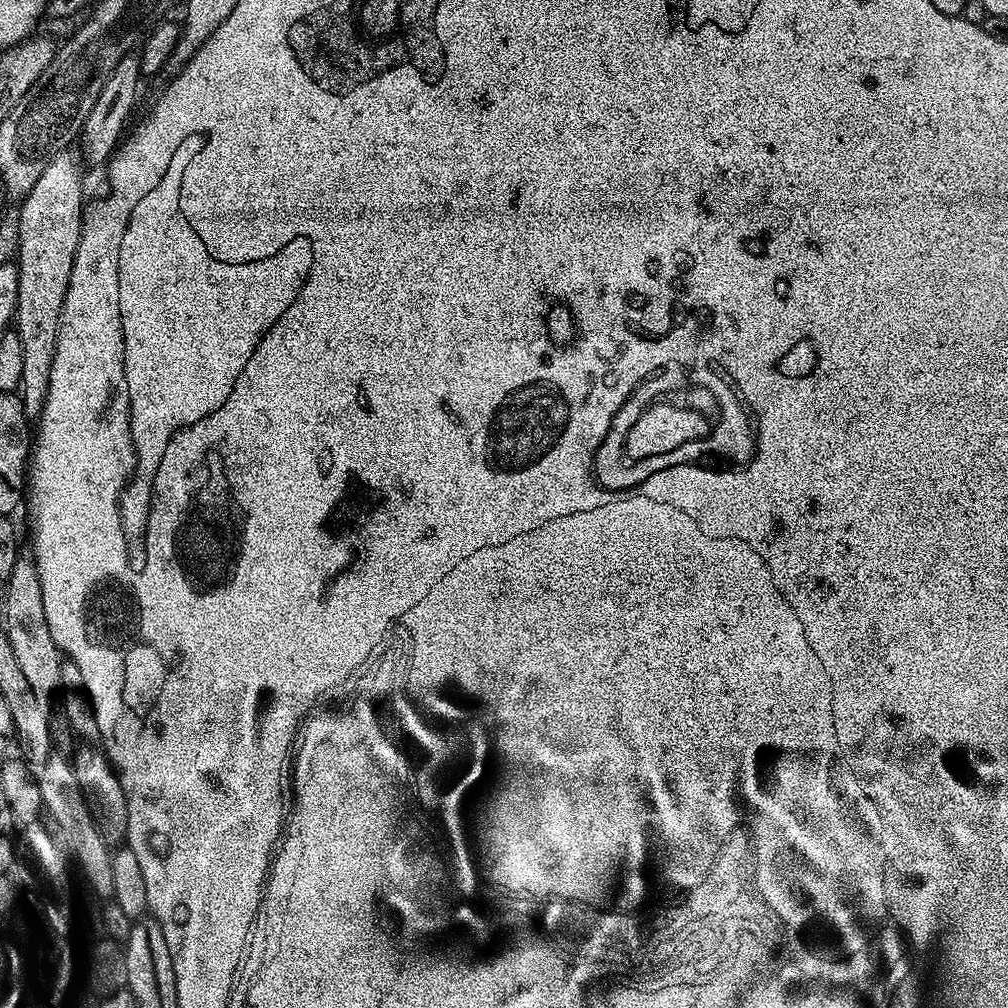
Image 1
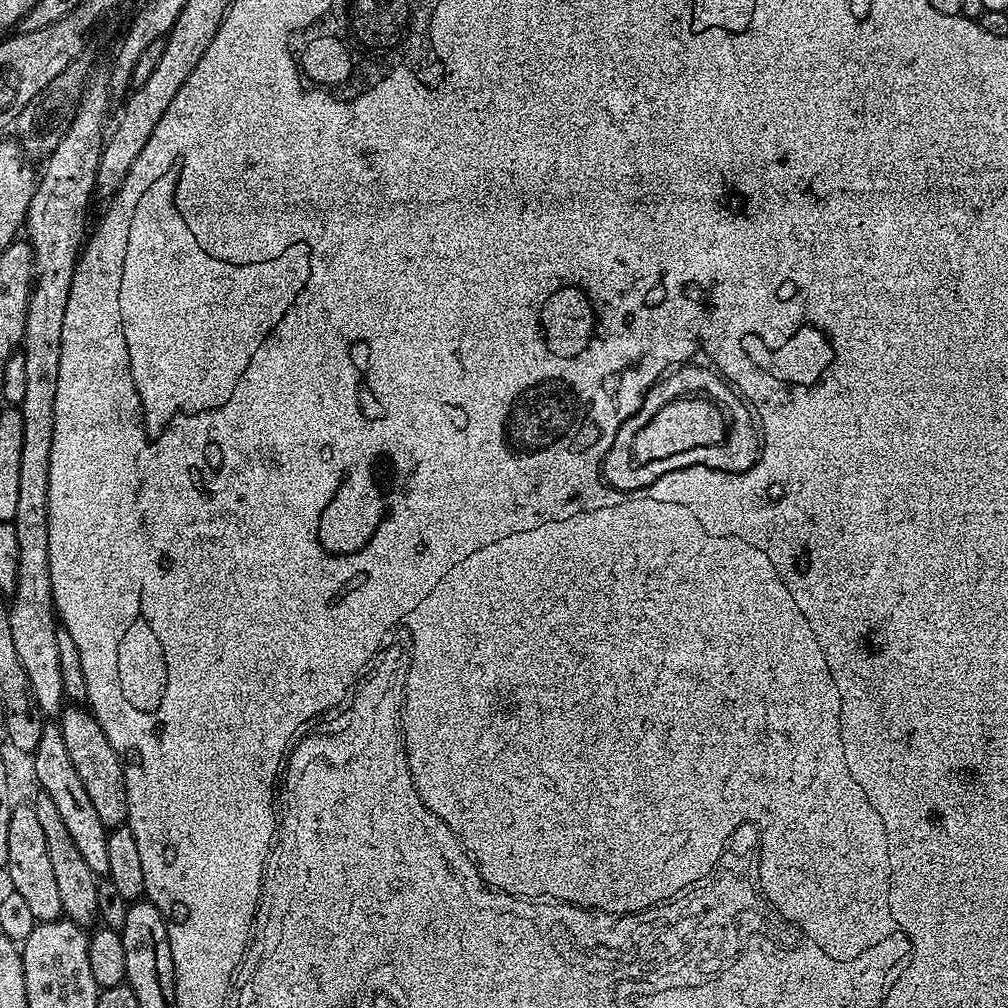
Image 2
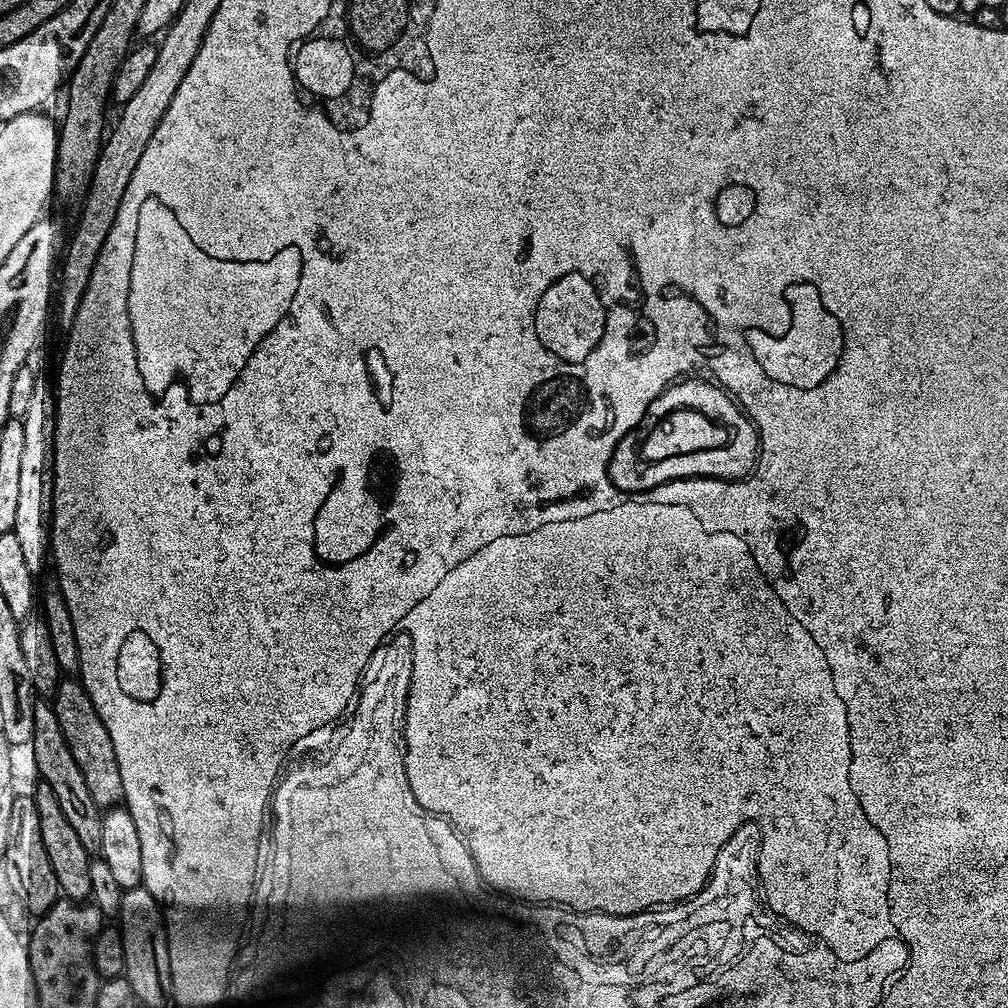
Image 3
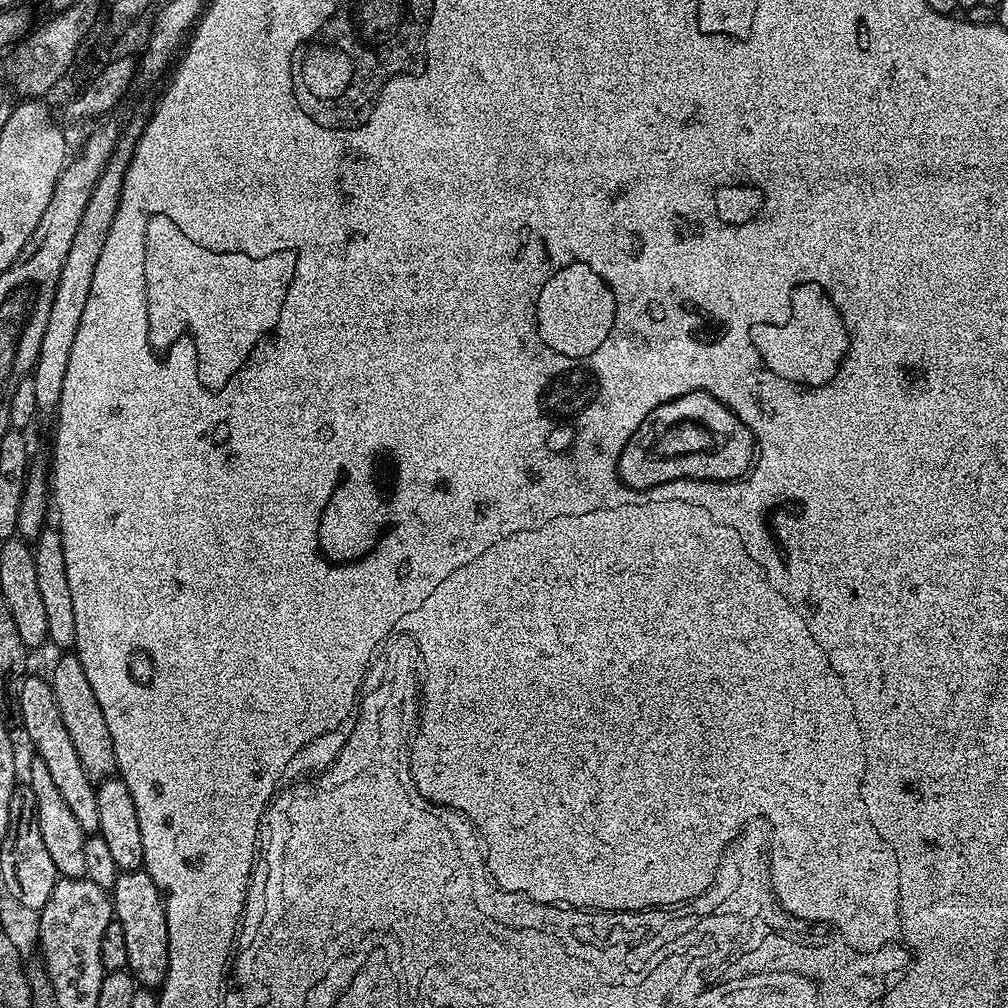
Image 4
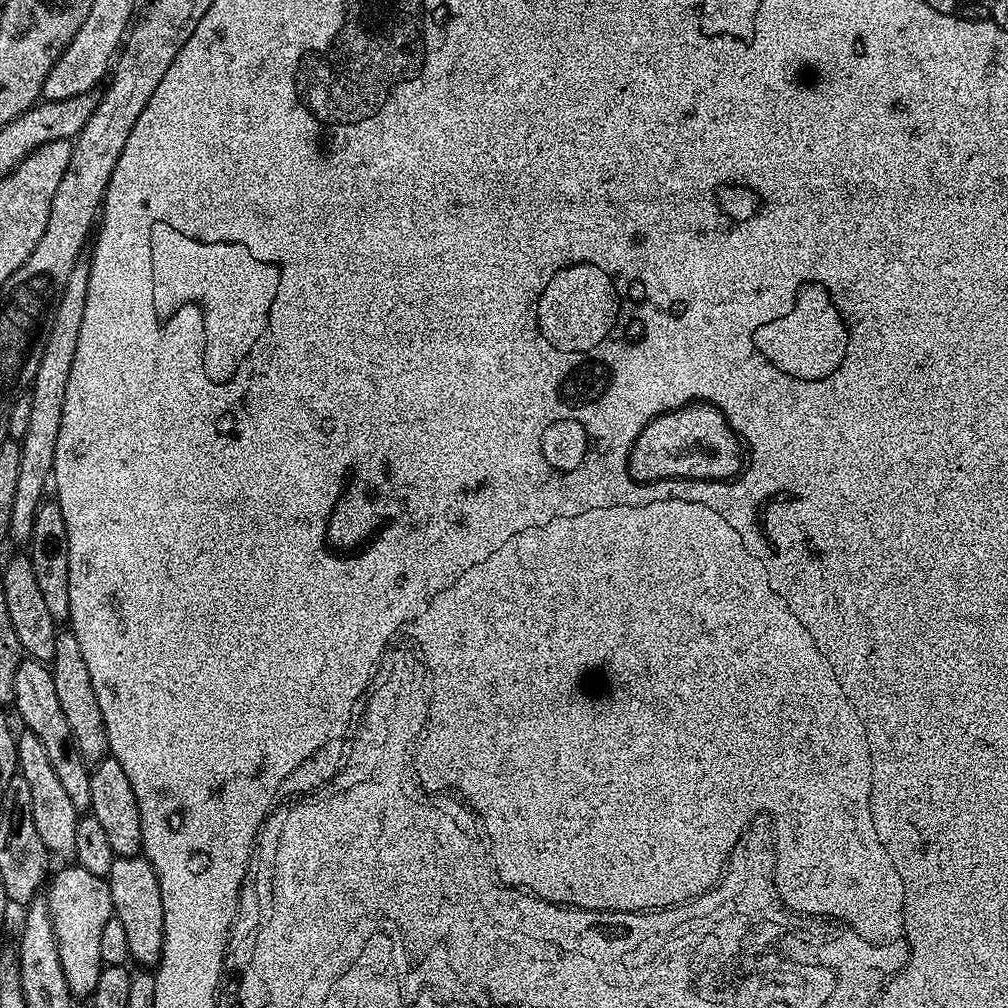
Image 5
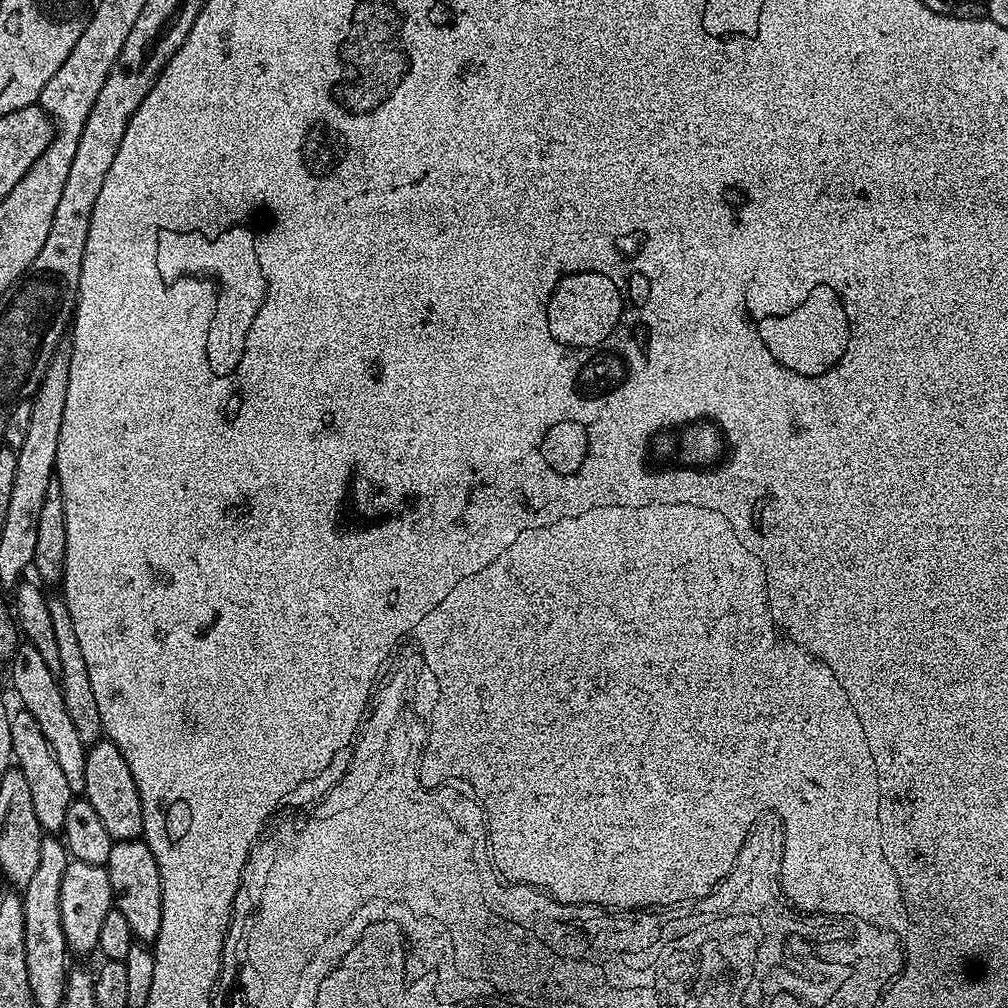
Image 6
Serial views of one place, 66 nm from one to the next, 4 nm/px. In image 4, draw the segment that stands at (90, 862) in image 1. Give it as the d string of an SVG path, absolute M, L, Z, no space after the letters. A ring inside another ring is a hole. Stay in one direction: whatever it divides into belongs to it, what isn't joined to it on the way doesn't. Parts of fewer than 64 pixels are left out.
M25 675L19 681L20 693L16 696L16 704L20 707L20 724L32 743L35 755L42 762L46 762L46 771L54 786L62 793L62 799L66 806L70 806L74 819L78 826L86 834L99 833L98 826L98 798L96 797L96 784L82 770L82 762L78 762L78 750L74 750L74 741L70 739L70 733L62 722L62 713L58 710L58 702L54 702L54 690L47 679L40 676Z

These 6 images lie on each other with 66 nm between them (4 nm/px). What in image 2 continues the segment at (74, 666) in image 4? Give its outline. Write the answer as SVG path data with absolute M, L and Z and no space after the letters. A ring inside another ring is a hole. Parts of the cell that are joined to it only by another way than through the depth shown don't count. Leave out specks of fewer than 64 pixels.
M84 706L65 707L58 717L58 723L66 750L70 753L70 762L74 770L78 770L78 778L82 778L82 787L90 802L94 802L98 818L102 818L104 827L109 830L121 827L128 818L124 764L114 746L110 746L110 738L106 738L96 717Z

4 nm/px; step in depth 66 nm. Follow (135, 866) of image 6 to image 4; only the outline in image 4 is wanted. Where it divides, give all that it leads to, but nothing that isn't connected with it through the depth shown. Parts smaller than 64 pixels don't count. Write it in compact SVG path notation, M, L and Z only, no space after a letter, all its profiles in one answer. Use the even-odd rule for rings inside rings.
M143 870L121 872L110 895L115 919L120 922L125 934L127 971L136 977L137 985L159 989L168 973L168 927L164 898L158 886L154 886L154 878Z

